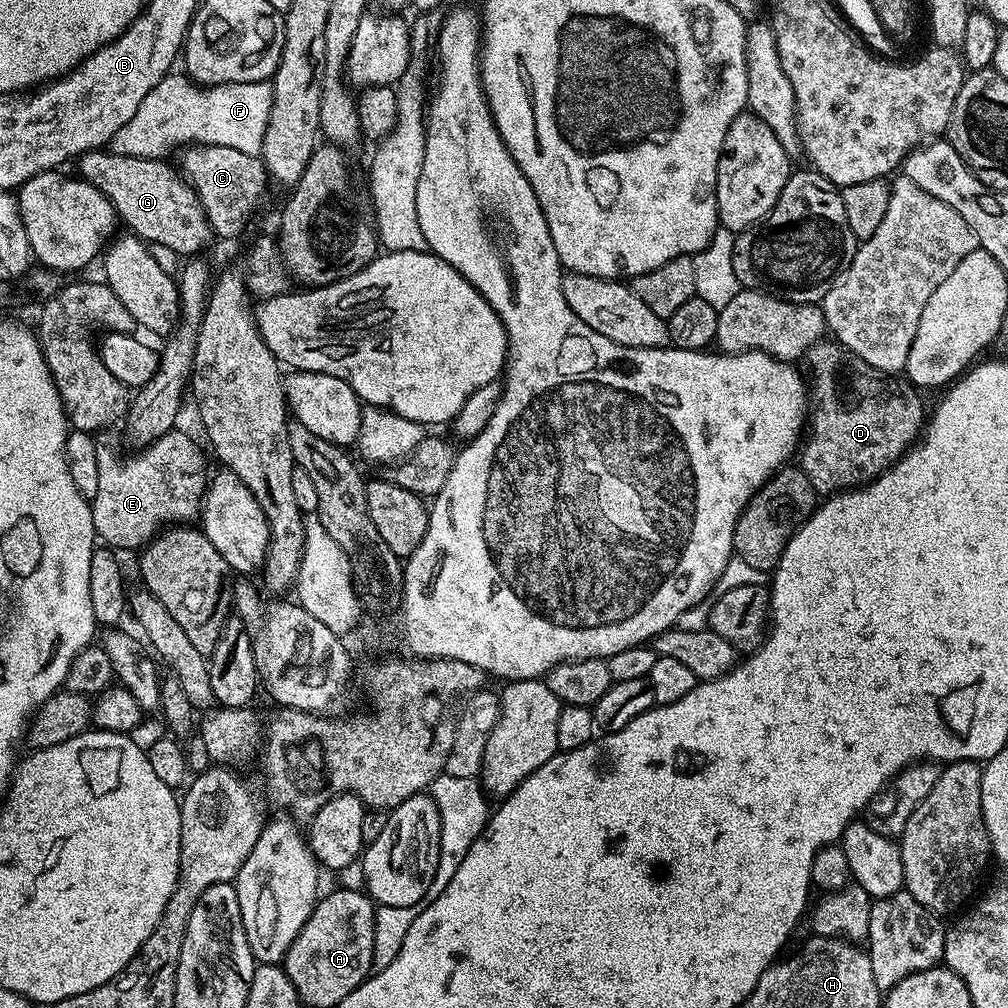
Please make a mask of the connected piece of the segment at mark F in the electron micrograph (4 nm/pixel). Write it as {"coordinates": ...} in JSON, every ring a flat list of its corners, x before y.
{"coordinates":[[173,70,142,98,134,118,114,134,110,151,130,158,163,160,171,148,194,144,230,146,260,156,272,110,272,85,267,80,201,86]]}

